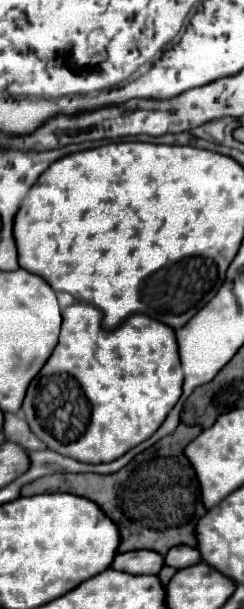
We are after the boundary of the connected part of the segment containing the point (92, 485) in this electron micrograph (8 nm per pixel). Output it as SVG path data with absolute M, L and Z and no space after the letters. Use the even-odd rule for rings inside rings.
M180 423L178 429L160 439L156 445L152 445L150 449L142 451L140 455L136 455L124 469L112 473L112 475L48 475L48 477L40 477L38 481L32 481L28 487L22 489L22 495L40 495L40 493L72 493L72 495L80 495L86 497L94 503L100 505L100 509L118 525L120 529L120 547L118 551L134 551L134 549L152 549L158 553L168 553L168 549L176 547L176 545L190 545L196 547L196 525L200 521L200 517L204 517L204 513L208 511L202 503L200 497L200 483L196 481L196 473L190 465L190 461L184 457L184 447L202 431L202 427L198 425L184 425Z

